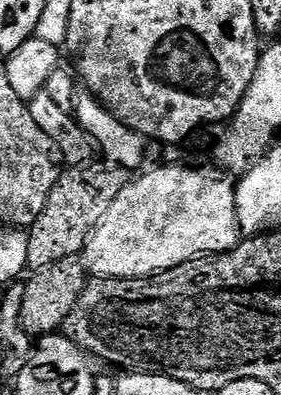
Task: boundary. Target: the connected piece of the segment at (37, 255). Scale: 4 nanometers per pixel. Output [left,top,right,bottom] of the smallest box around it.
[27,159,127,270]

